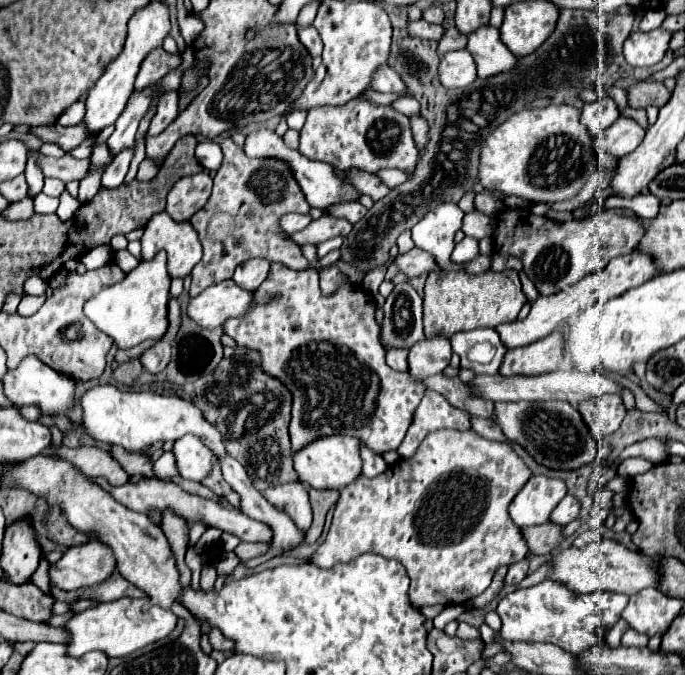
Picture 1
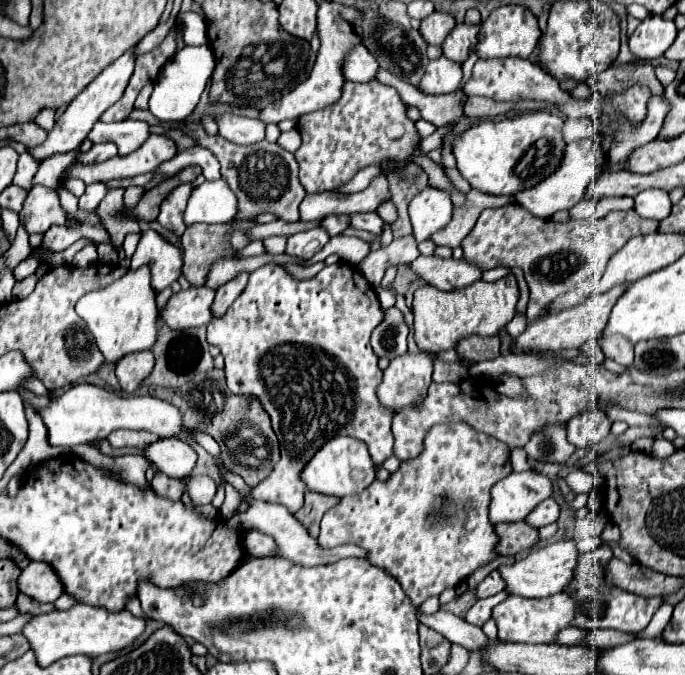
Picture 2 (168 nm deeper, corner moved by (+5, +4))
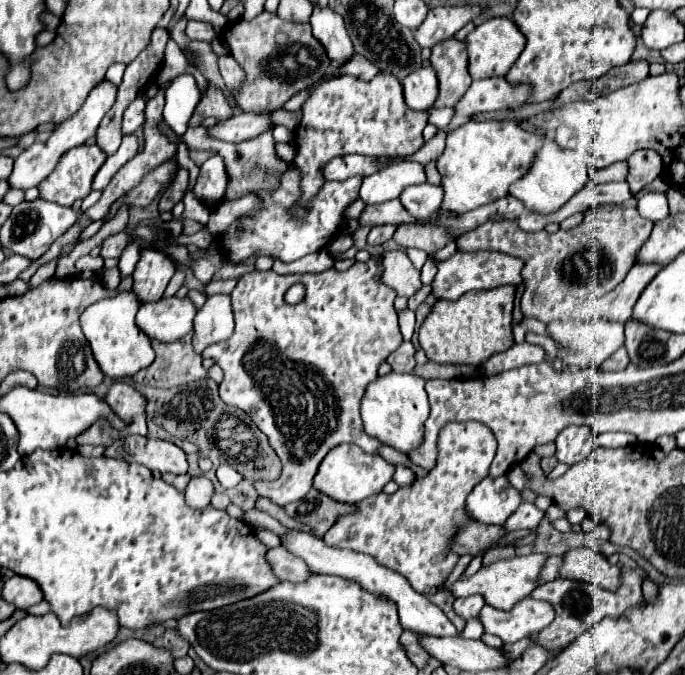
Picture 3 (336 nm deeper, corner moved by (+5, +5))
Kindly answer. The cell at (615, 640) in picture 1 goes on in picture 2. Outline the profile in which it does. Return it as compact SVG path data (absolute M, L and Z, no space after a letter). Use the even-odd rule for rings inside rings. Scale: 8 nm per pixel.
M568 626L568 628L564 628L564 630L560 630L560 632L556 634L554 642L556 642L556 644L564 644L564 646L572 646L572 644L580 642L582 636L586 636L586 630L576 630L576 628L570 628L570 626Z

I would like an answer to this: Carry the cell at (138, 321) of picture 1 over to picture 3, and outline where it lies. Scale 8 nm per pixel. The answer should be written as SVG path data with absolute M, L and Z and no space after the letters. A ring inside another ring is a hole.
M130 289L130 291L120 291L104 301L92 303L80 315L80 325L90 341L96 363L108 377L132 377L154 361L154 349L150 345L150 337L144 335L134 321L138 309L140 309L140 301Z

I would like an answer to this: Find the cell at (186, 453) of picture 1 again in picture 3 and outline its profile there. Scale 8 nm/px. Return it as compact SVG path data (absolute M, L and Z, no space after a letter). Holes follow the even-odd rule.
M140 435L120 437L118 441L114 441L112 447L104 451L104 455L128 463L140 463L150 471L160 471L160 473L168 471L180 475L188 471L186 453L178 445L170 441L140 437Z

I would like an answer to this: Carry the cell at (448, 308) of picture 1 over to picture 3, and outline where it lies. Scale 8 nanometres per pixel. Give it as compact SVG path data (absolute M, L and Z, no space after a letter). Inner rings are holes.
M500 285L476 293L464 293L456 301L436 301L430 315L418 331L418 343L426 355L436 363L452 365L482 365L492 353L506 351L512 341L512 307L514 287Z

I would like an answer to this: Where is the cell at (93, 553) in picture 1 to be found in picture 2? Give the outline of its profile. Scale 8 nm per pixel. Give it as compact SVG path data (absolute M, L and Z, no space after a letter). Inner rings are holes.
M30 562L20 572L18 590L36 602L54 602L62 594L60 580L46 562Z

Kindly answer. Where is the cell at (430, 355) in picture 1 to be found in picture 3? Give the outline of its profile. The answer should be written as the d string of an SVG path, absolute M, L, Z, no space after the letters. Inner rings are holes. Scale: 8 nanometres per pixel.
M390 371L388 375L378 377L372 385L368 385L362 399L362 421L366 433L378 437L380 441L394 447L400 453L408 453L410 449L418 447L424 435L424 421L430 413L428 393L424 385L426 379L420 375L396 371Z

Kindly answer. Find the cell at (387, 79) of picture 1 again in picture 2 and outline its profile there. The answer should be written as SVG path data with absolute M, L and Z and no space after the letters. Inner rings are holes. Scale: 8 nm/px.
M356 44L350 48L350 52L344 56L342 72L346 80L352 82L368 82L376 78L378 62L368 54L368 50L362 44Z

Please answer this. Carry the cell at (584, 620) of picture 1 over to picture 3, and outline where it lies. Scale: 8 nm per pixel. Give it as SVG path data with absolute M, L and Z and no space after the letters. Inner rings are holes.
M526 597L524 601L516 603L514 609L492 609L490 605L484 605L480 611L480 621L484 625L486 633L498 635L504 645L516 643L522 637L540 633L544 627L548 627L554 619L554 609L548 605L548 601Z

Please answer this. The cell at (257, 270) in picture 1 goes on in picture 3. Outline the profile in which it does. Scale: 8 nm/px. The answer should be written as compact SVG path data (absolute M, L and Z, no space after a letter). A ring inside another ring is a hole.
M212 295L206 299L194 319L194 349L204 351L210 343L222 341L232 335L234 317L230 295Z

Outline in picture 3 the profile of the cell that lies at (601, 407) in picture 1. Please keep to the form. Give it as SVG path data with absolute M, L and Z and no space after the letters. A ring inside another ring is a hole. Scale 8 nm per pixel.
M570 425L556 437L556 459L560 463L574 465L588 457L596 445L596 437L588 427Z

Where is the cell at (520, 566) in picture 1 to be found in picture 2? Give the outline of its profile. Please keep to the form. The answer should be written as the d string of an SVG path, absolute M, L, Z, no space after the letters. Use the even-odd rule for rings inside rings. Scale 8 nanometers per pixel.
M496 570L492 574L488 574L478 586L476 586L476 598L482 600L482 598L488 598L488 596L494 596L498 592L504 590L504 582L500 582L500 574L496 574Z

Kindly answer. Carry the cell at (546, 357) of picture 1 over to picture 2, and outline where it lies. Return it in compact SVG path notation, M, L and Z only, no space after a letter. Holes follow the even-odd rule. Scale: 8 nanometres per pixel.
M626 284L614 286L612 290L608 290L604 294L588 296L578 306L570 306L570 308L563 309L562 312L550 314L538 322L528 324L526 330L518 336L516 348L518 350L532 350L532 352L534 350L536 352L548 352L548 350L562 350L562 348L580 348L588 338L600 338L606 324L608 324L612 308L614 308L616 300L624 294L624 290L626 290Z

